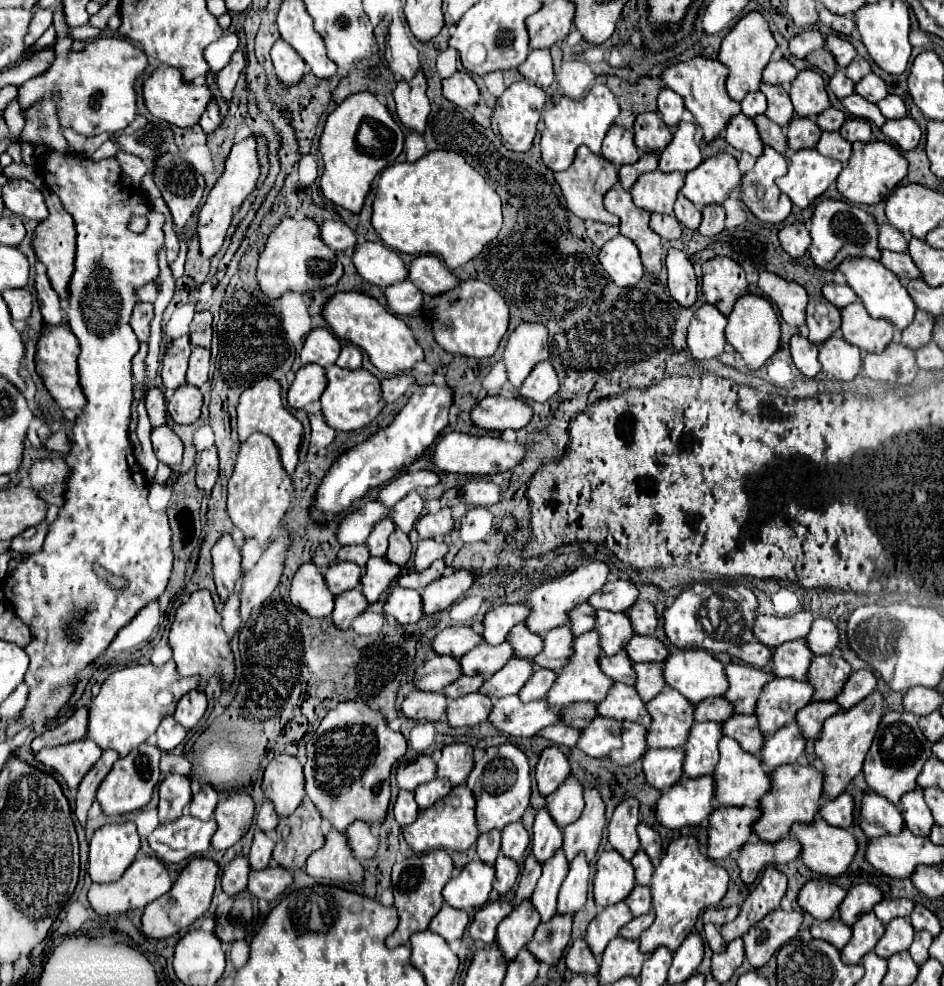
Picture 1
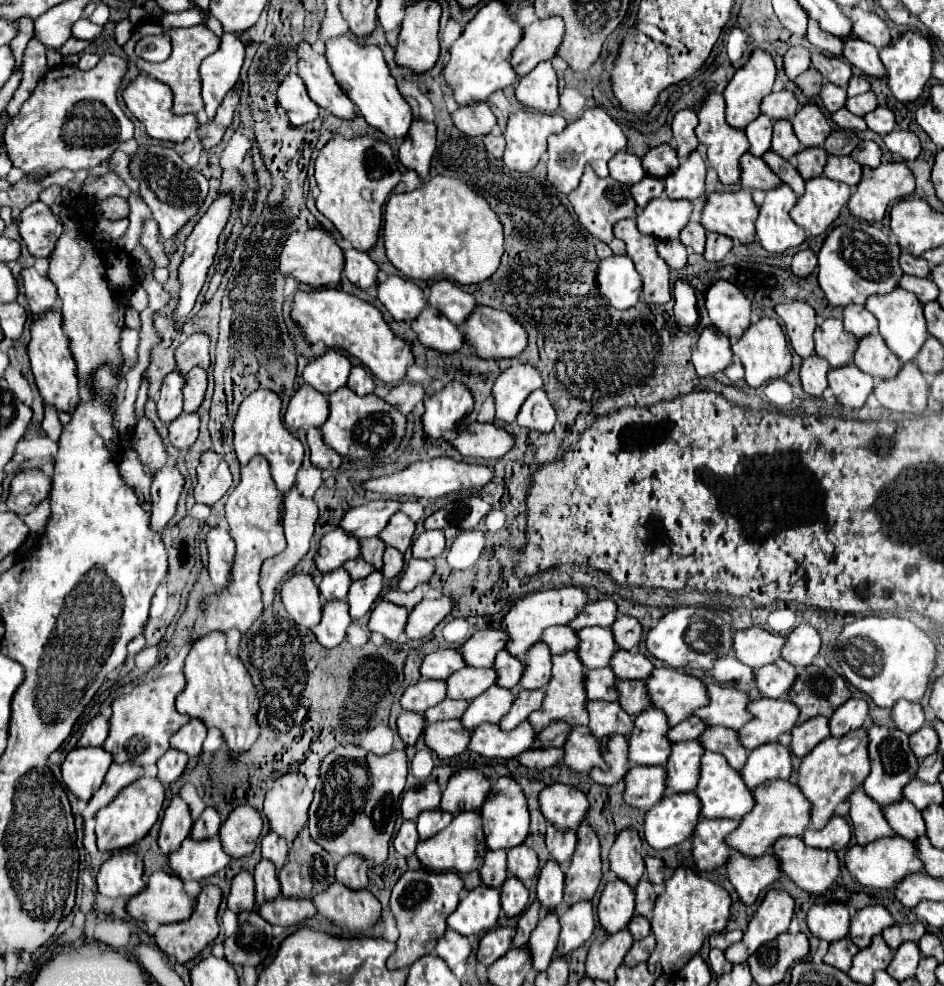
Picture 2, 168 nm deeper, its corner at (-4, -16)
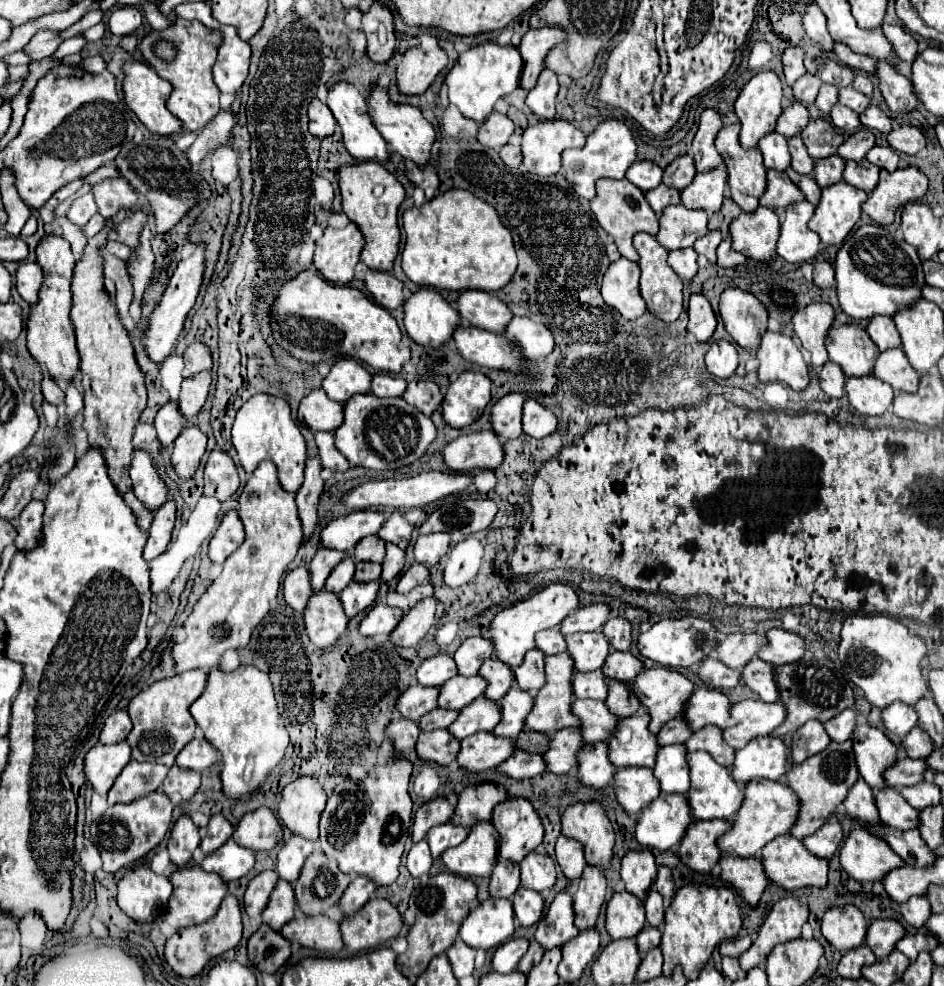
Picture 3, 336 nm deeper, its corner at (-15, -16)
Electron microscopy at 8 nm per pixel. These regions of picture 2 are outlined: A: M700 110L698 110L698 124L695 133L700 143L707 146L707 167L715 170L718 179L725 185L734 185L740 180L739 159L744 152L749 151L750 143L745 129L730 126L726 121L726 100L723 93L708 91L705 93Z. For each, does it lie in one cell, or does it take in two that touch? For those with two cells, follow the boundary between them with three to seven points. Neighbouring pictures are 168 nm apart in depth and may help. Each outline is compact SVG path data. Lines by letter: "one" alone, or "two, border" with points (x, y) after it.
A: one

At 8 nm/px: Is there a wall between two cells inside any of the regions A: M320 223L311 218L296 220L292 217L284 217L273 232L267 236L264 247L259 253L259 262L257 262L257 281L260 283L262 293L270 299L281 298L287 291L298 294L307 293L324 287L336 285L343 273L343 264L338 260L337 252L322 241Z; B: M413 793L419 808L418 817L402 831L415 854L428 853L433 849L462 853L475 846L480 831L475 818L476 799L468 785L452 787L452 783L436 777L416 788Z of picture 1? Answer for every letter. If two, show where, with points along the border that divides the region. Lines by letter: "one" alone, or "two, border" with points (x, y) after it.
A: one
B: two, border (452, 787), (431, 806), (419, 810)

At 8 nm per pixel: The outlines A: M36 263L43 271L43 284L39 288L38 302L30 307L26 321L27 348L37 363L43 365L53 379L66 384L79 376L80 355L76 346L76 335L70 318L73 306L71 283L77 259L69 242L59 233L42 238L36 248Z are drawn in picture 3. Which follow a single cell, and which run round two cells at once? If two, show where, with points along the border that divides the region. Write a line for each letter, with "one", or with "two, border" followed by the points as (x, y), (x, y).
A: one

